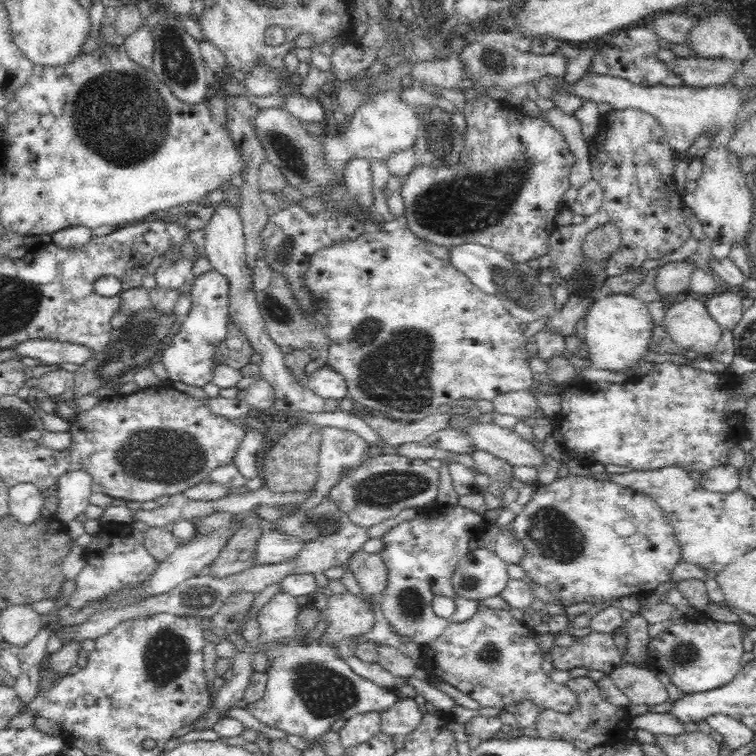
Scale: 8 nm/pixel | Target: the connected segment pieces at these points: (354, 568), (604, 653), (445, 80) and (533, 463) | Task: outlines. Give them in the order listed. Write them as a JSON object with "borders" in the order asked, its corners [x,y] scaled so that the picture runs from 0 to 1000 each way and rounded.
{"borders":[[[[470,728],[458,746],[472,766],[481,788],[501,788],[511,779],[513,754],[500,731]]],[[[810,837],[783,839],[771,844],[761,844],[754,856],[738,856],[728,858],[734,884],[753,886],[770,882],[772,886],[798,886],[803,892],[823,876],[823,865],[813,854]]],[[[597,70],[593,78],[573,78],[548,83],[545,101],[549,111],[569,111],[599,119],[599,115],[631,116],[618,101],[619,89],[604,78],[604,70]]],[[[631,560],[616,565],[615,571],[624,578],[631,597],[651,601],[677,616],[701,616],[712,623],[725,614],[720,597],[679,567],[656,560]]]]}

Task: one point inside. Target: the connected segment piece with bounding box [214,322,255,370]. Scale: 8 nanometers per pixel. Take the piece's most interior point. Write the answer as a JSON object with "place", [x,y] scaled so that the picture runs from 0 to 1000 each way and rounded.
{"place":[311,463]}

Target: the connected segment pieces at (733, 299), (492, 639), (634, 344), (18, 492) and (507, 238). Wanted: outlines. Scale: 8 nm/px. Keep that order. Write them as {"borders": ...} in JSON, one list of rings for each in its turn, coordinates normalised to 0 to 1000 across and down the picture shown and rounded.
{"borders":[[[[964,382],[962,386],[931,394],[937,413],[955,435],[968,437],[979,426],[984,413],[981,390],[983,386]]],[[[635,799],[631,810],[615,823],[595,825],[579,844],[569,852],[558,854],[561,858],[560,885],[569,893],[603,907],[622,923],[632,927],[636,935],[652,935],[660,939],[701,926],[716,940],[729,938],[742,944],[753,944],[765,937],[763,918],[751,906],[734,902],[725,890],[716,884],[718,861],[709,849],[710,836],[698,829],[693,821],[683,820],[673,808],[644,804]]],[[[828,388],[799,390],[775,410],[772,454],[775,472],[783,488],[804,492],[833,492],[851,479],[851,471],[860,466],[865,444],[865,422],[856,402]]],[[[30,638],[15,643],[11,648],[12,680],[21,685],[22,689],[26,689],[26,692],[44,692],[53,681],[53,673],[60,669],[58,660],[56,649],[42,639]]],[[[638,130],[622,132],[612,144],[612,153],[616,159],[616,172],[612,173],[615,196],[611,198],[608,213],[599,217],[599,220],[589,218],[581,222],[552,218],[530,239],[528,255],[533,262],[536,272],[534,282],[540,294],[538,302],[553,316],[561,317],[566,323],[598,327],[608,325],[614,321],[630,321],[659,331],[659,333],[668,336],[679,348],[696,347],[704,341],[712,343],[713,339],[724,336],[728,328],[729,308],[737,302],[734,288],[742,276],[747,274],[746,255],[754,249],[755,241],[751,233],[755,230],[757,220],[759,220],[759,208],[757,208],[757,201],[751,200],[751,190],[746,187],[746,180],[730,169],[725,159],[720,157],[717,148],[714,148],[712,155],[704,155],[694,149],[689,138],[677,138],[677,135],[667,131]]]]}

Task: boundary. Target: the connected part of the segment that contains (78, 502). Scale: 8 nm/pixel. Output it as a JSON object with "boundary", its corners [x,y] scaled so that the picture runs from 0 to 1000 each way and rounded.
{"boundary":[[[111,620],[90,623],[81,627],[74,636],[77,638],[74,655],[79,664],[73,681],[89,692],[114,675],[124,638],[122,628],[111,624]]]}

